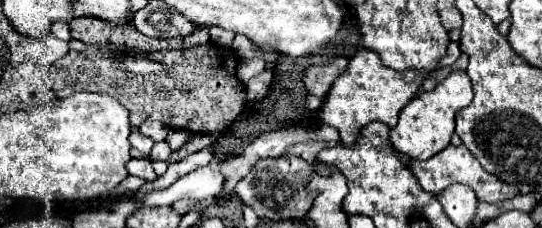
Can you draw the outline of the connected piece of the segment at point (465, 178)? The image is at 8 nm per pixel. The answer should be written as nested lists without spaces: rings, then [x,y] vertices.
[[[448,145],[444,151],[440,151],[438,155],[434,155],[428,161],[412,161],[410,167],[412,167],[412,173],[416,175],[416,179],[420,181],[422,189],[430,191],[434,195],[438,195],[440,191],[444,191],[448,185],[454,185],[454,183],[472,187],[476,197],[486,203],[500,203],[500,201],[506,201],[508,197],[516,195],[516,189],[512,189],[512,185],[508,185],[508,183],[500,181],[498,177],[492,177],[488,171],[484,171],[482,165],[472,157],[472,153],[468,153],[468,149],[464,145],[460,145],[460,147]]]

